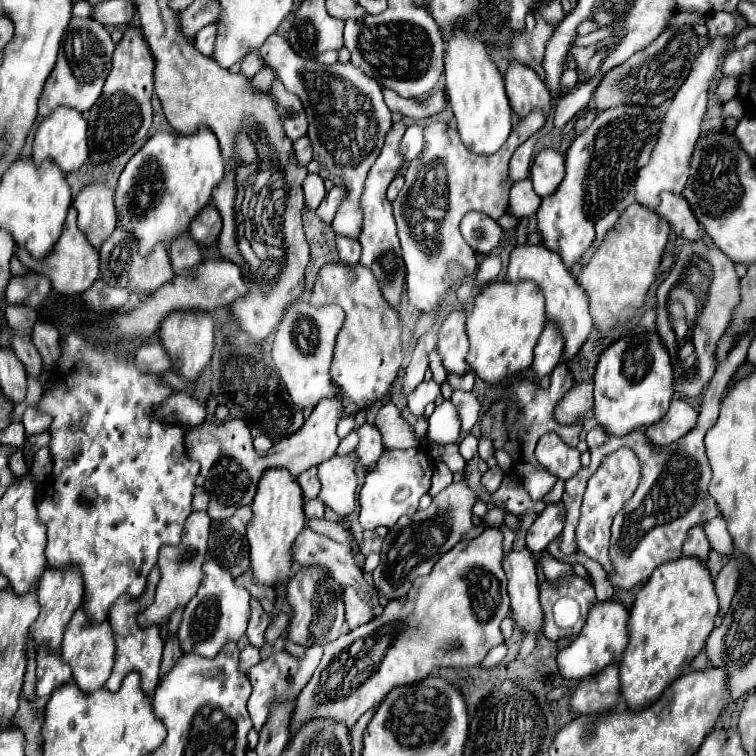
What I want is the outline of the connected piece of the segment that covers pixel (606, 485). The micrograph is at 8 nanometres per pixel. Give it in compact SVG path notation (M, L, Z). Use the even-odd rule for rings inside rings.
M623 446L615 452L611 452L609 456L605 456L605 460L601 462L601 466L597 468L597 472L593 474L593 478L587 484L581 520L577 526L577 544L579 544L581 554L587 554L603 564L607 578L613 576L613 566L609 566L609 528L611 528L613 516L625 506L629 496L633 496L633 492L639 484L639 476L641 476L641 466L639 466L635 452L627 446Z

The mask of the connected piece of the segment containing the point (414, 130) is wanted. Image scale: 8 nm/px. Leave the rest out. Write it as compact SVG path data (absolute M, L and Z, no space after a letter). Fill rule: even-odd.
M413 124L407 128L401 144L399 144L399 150L401 150L401 156L409 162L413 160L421 150L423 150L423 128Z

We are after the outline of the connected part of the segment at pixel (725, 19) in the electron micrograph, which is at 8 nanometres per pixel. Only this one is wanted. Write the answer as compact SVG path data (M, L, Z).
M715 12L715 14L707 16L705 26L707 26L707 38L729 36L735 30L735 20L729 12Z

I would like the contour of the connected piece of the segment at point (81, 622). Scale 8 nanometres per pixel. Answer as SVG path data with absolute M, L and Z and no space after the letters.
M81 608L73 614L71 622L67 624L63 646L61 646L61 658L71 666L73 670L73 682L81 688L81 692L91 694L105 686L113 664L115 664L115 640L109 622L105 624L89 624L85 620L85 612Z

